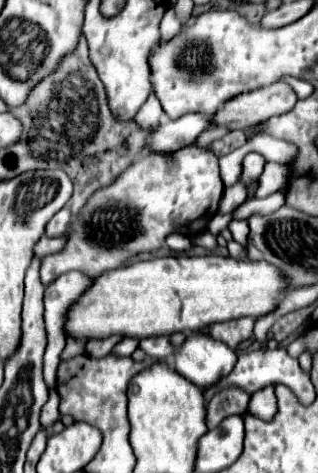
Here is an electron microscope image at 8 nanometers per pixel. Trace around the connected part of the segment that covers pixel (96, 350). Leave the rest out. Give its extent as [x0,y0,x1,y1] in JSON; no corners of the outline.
[86,337,122,359]

